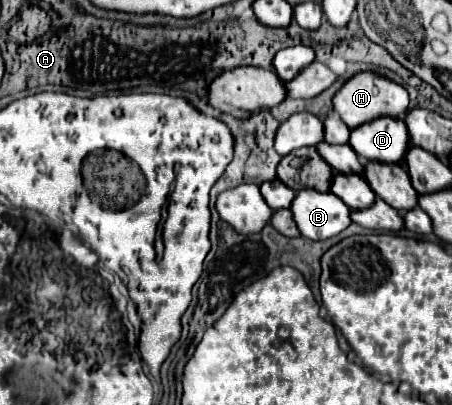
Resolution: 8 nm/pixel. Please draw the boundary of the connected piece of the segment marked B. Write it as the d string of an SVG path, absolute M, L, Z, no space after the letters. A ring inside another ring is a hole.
M299 190L289 210L301 236L309 240L327 240L351 224L351 210L331 192Z

